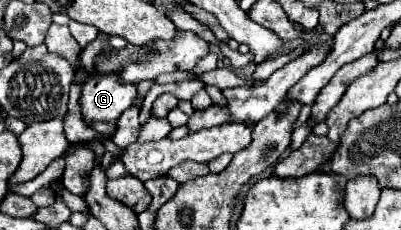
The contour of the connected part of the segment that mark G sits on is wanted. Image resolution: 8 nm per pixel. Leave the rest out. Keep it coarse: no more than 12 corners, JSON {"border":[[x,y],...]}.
{"border":[[91,77],[81,91],[87,125],[115,123],[131,107],[135,85]]}

